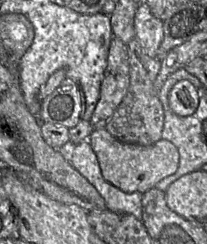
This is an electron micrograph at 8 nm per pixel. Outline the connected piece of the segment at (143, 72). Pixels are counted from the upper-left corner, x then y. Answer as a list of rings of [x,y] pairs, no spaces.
[[[134,38],[127,45],[130,84],[128,92],[113,115],[106,121],[105,128],[119,141],[137,145],[152,145],[162,139],[164,110],[154,82],[160,71],[158,58],[148,56]]]

